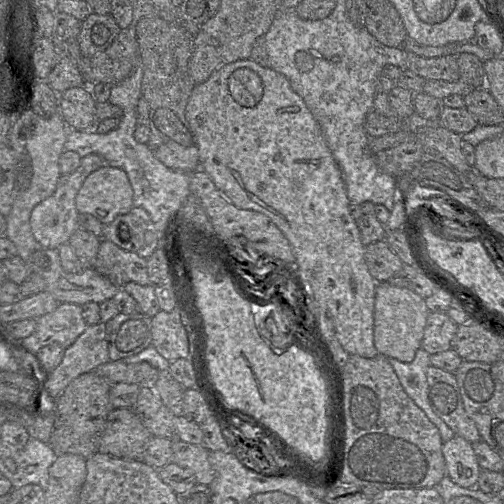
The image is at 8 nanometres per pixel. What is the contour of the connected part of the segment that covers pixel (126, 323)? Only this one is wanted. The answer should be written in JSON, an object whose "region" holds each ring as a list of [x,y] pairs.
{"region":[[[119,312],[105,323],[110,361],[136,355],[151,345],[151,318]]]}

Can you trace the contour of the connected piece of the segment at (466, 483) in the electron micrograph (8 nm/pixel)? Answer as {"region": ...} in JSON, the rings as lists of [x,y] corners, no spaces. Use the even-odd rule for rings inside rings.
{"region":[[[454,436],[442,445],[446,463],[446,475],[458,486],[470,488],[477,485],[481,468],[472,444],[460,436]]]}

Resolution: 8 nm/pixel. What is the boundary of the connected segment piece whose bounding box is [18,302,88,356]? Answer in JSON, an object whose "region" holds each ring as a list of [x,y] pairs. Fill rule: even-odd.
{"region":[[[59,303],[57,308],[37,319],[35,331],[18,342],[28,354],[38,351],[51,343],[59,343],[65,349],[85,331],[87,324],[82,317],[81,306],[74,303]]]}

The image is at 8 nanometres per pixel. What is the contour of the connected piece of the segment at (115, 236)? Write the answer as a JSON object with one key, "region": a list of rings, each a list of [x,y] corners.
{"region":[[[133,207],[127,214],[104,225],[102,233],[102,239],[145,259],[161,247],[162,237],[148,212],[141,207]]]}

